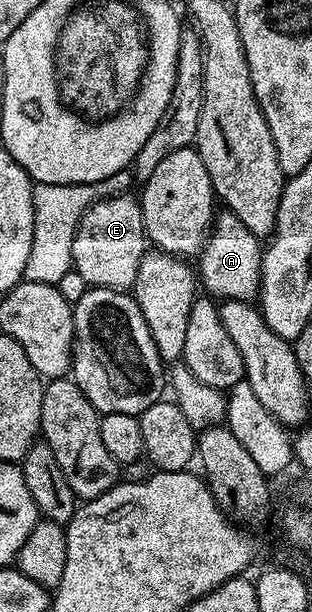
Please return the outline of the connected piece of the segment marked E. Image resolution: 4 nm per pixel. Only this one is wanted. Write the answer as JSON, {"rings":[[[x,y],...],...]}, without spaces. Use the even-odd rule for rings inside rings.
{"rings":[[[126,193],[92,203],[85,210],[85,216],[77,222],[75,241],[71,245],[73,270],[79,272],[90,287],[106,287],[112,291],[124,292],[132,288],[139,261],[147,250],[147,236],[141,204],[131,196]]]}

